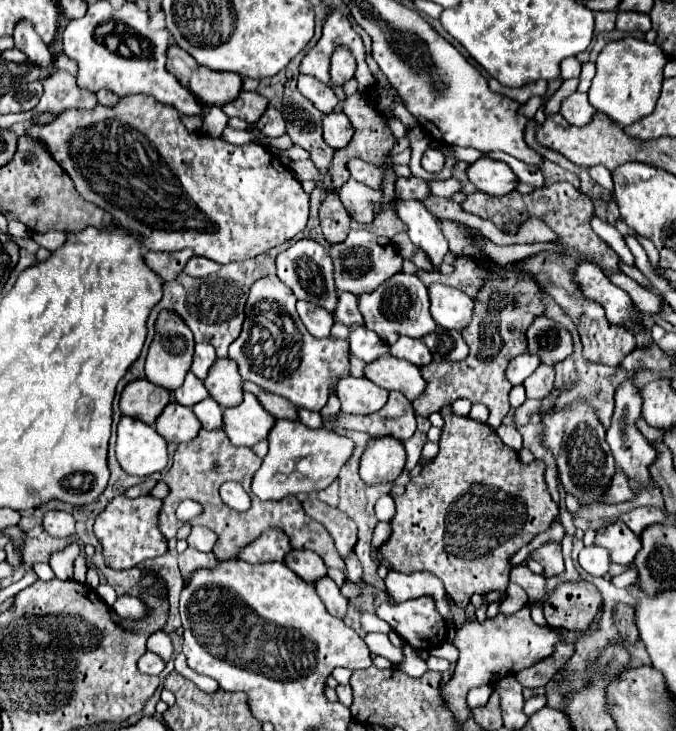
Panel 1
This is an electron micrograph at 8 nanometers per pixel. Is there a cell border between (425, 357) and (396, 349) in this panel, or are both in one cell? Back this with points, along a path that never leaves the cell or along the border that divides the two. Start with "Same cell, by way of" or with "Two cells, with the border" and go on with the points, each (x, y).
Same cell, by way of (426, 352)

